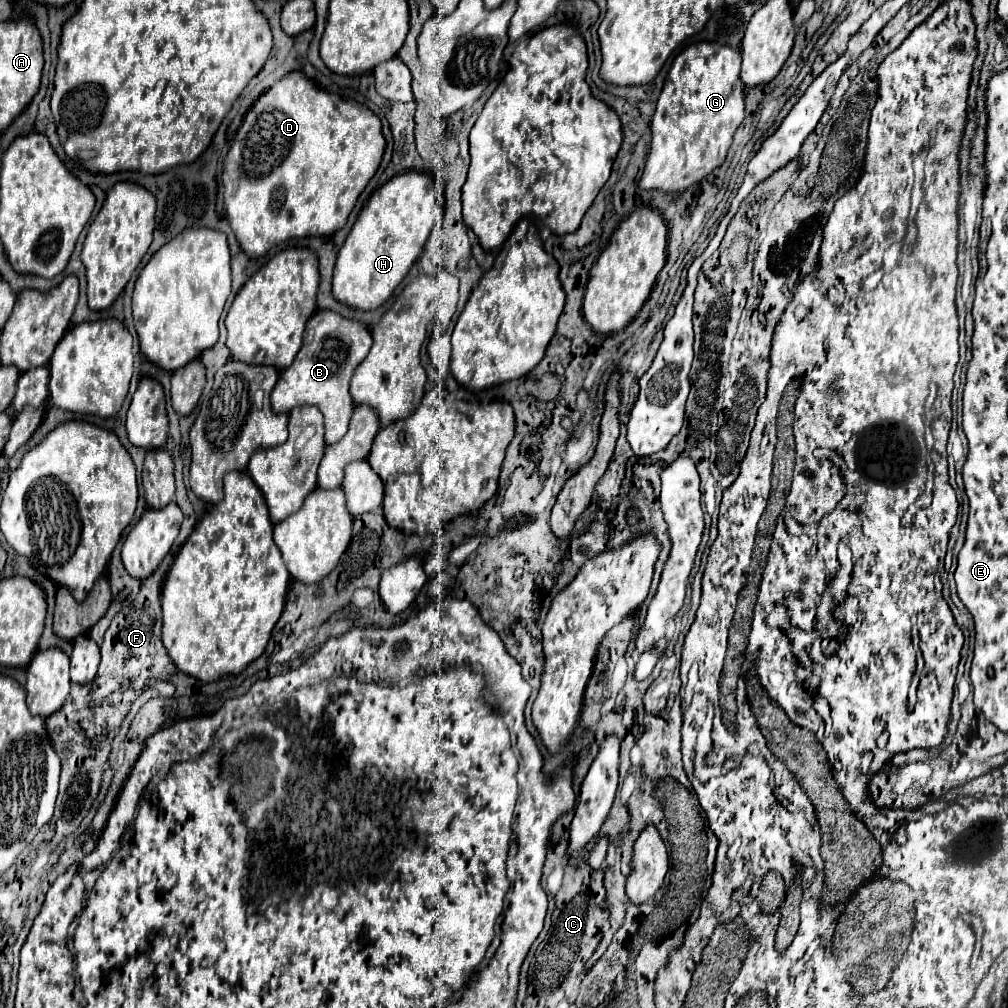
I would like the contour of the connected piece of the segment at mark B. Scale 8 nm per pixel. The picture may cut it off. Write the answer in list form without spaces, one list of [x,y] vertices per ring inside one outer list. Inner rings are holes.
[[[318,310],[306,324],[302,348],[290,368],[280,372],[278,384],[272,392],[272,410],[288,414],[296,406],[318,406],[324,414],[324,442],[338,442],[346,430],[354,404],[350,398],[350,378],[356,366],[366,358],[372,346],[370,332],[360,324],[338,316],[332,310]]]

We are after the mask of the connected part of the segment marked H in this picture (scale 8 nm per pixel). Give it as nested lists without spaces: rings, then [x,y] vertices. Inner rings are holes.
[[[424,172],[394,176],[374,190],[338,252],[332,280],[332,294],[336,300],[356,310],[380,308],[422,254],[434,226],[434,210],[434,178]]]

